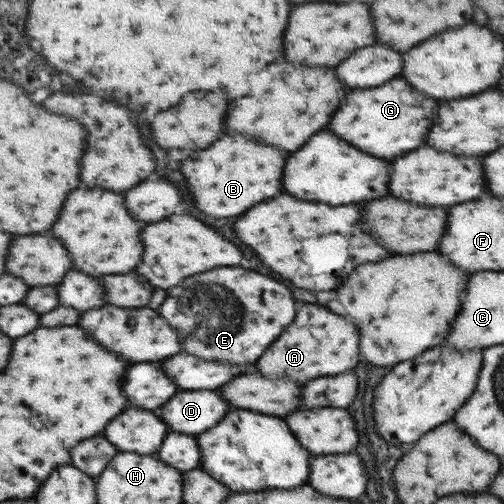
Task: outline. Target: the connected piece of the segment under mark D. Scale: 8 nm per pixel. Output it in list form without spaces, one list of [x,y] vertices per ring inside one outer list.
[[[183,390],[158,413],[172,432],[198,435],[215,428],[232,410],[234,407],[216,390]]]

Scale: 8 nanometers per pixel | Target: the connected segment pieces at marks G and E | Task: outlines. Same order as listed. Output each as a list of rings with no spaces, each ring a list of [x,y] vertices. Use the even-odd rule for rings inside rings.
[[[398,76],[372,88],[351,89],[344,96],[344,106],[338,108],[328,130],[334,130],[344,140],[350,140],[360,151],[378,158],[396,158],[424,146],[428,132],[438,116],[438,99],[426,97],[406,79]]]
[[[220,266],[188,276],[178,286],[169,288],[168,296],[156,311],[178,331],[182,353],[204,360],[246,365],[256,363],[284,328],[294,322],[298,307],[284,280]]]

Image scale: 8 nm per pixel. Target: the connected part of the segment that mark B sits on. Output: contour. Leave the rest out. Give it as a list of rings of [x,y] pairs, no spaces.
[[[238,132],[216,140],[206,150],[190,154],[190,158],[184,160],[182,166],[188,182],[188,192],[190,196],[194,196],[196,208],[216,218],[228,218],[248,210],[258,202],[282,194],[286,158],[288,152],[282,152],[280,148],[262,144],[258,140],[250,140],[248,136]]]

